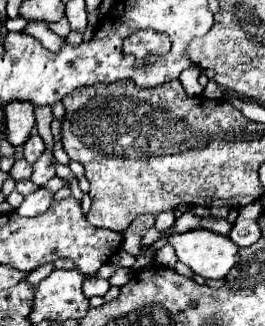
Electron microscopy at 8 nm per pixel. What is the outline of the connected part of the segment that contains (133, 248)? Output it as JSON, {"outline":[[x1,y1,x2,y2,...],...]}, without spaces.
{"outline":[[142,214,142,216,138,216,138,218,128,226,128,230,124,232,124,244,122,244,122,248,124,248,128,254,138,256,140,250,142,250,140,240,142,240,142,236,146,234,146,230,148,230,152,224,154,224,154,214]]}

